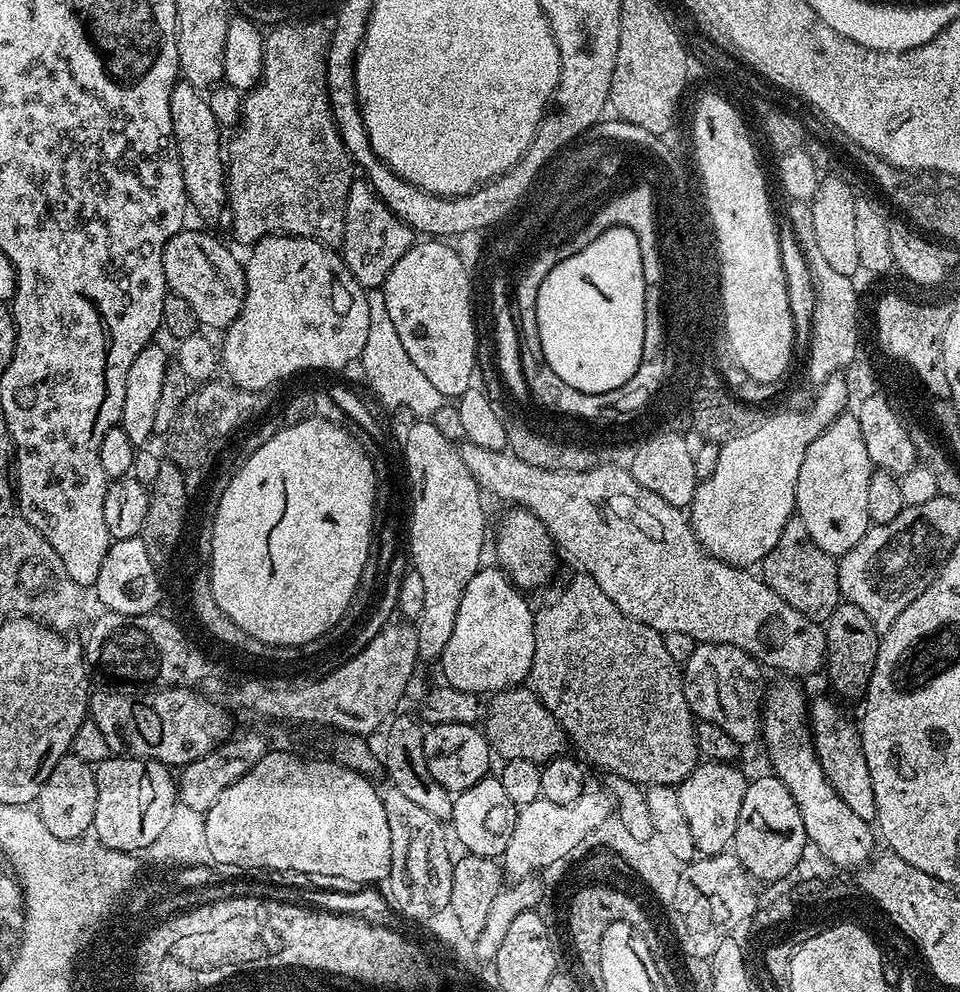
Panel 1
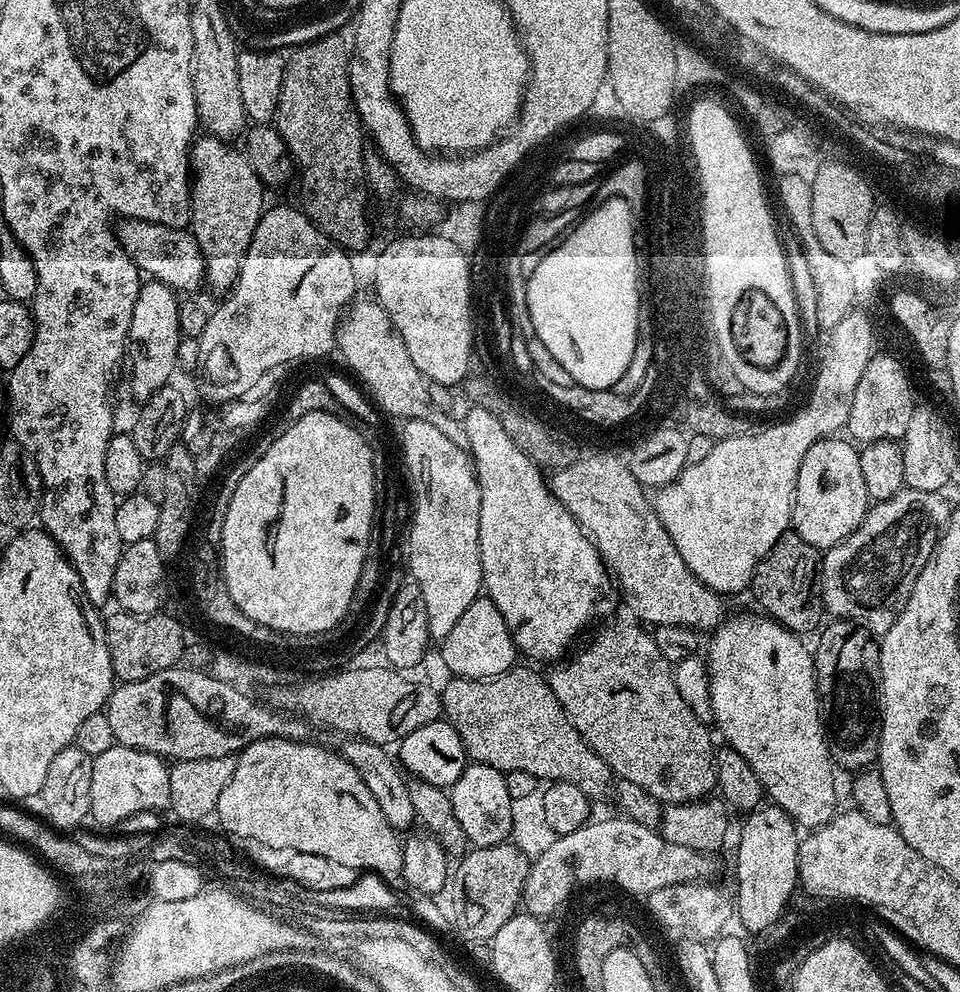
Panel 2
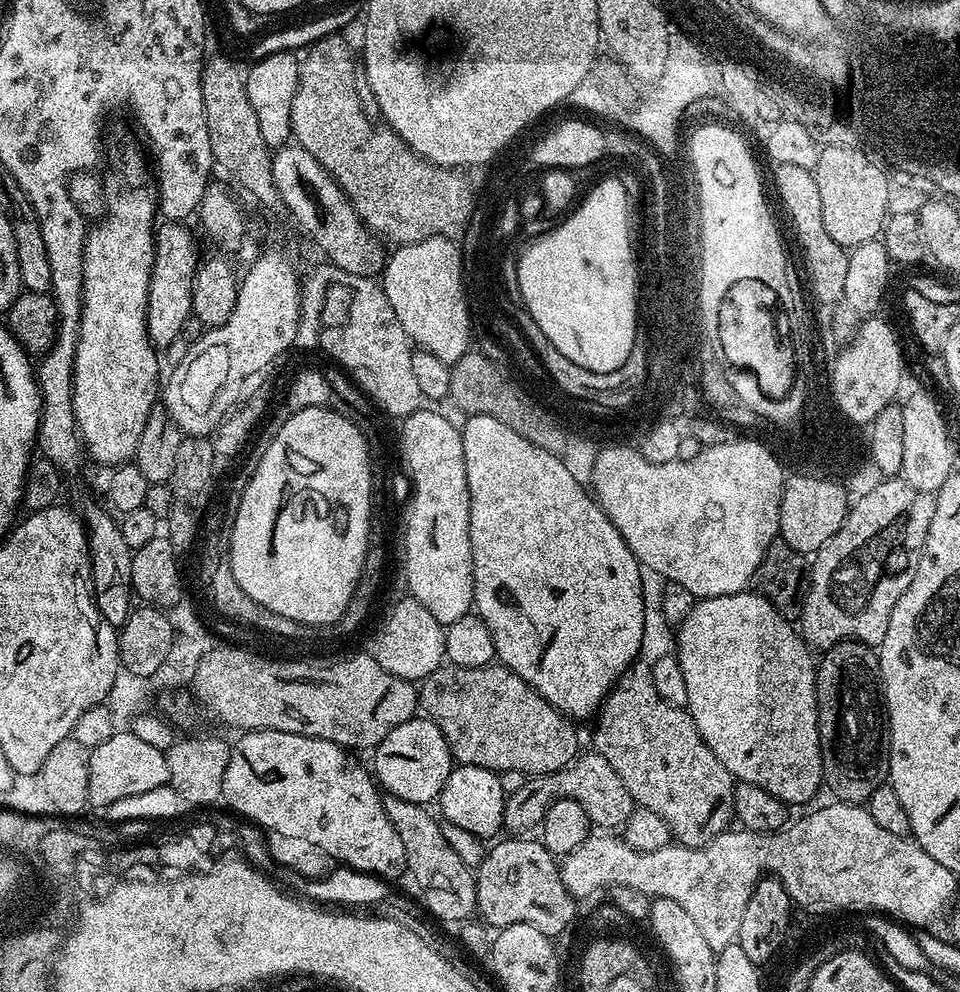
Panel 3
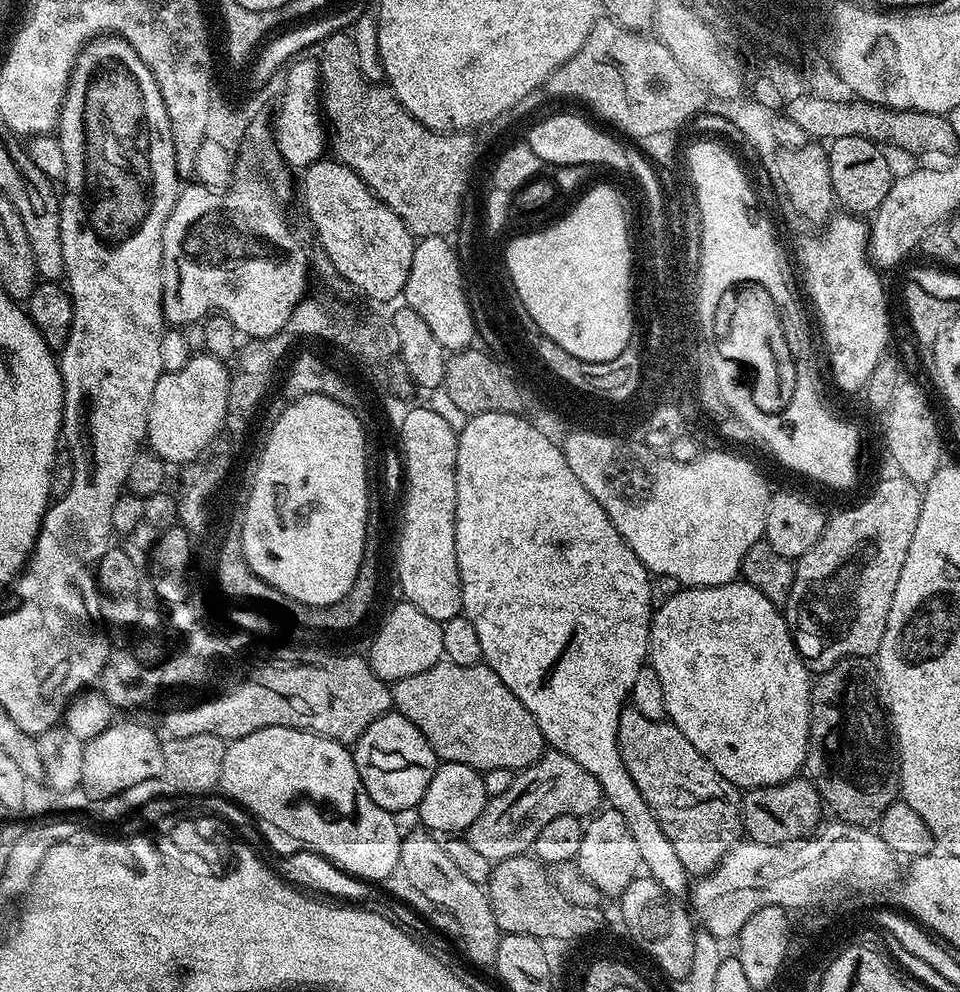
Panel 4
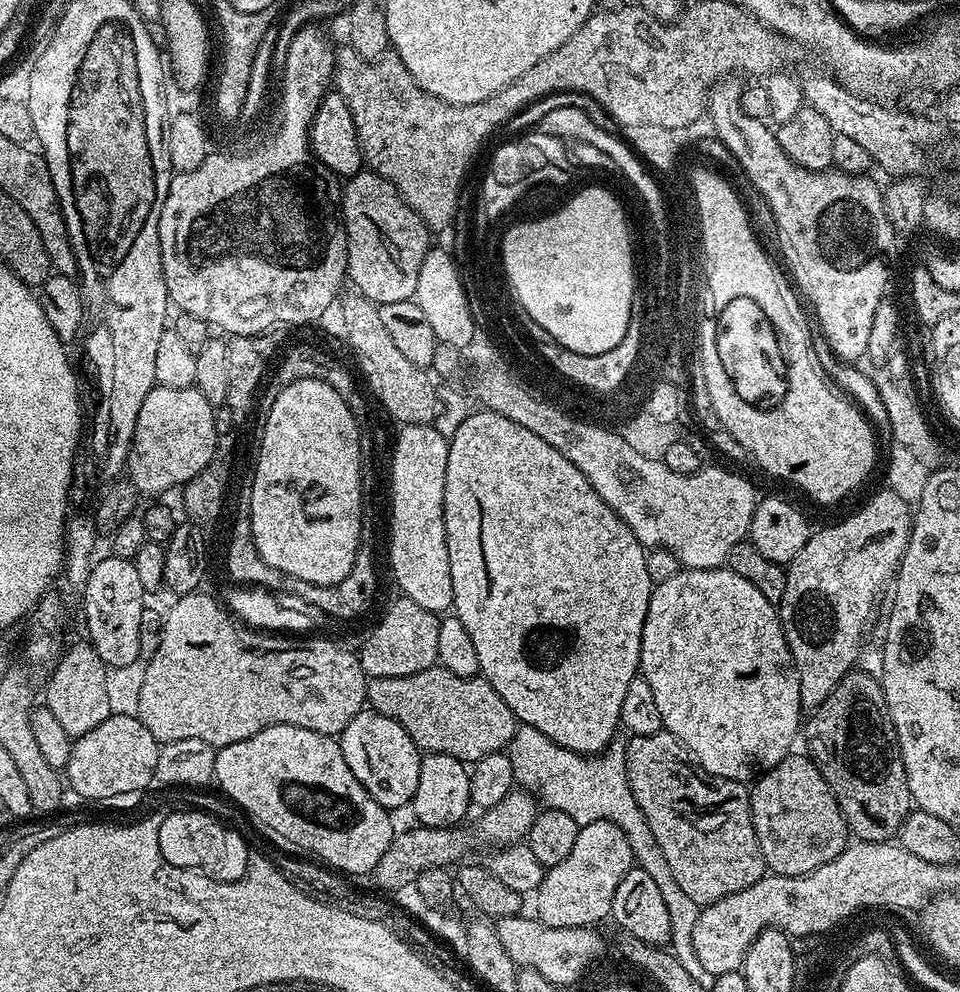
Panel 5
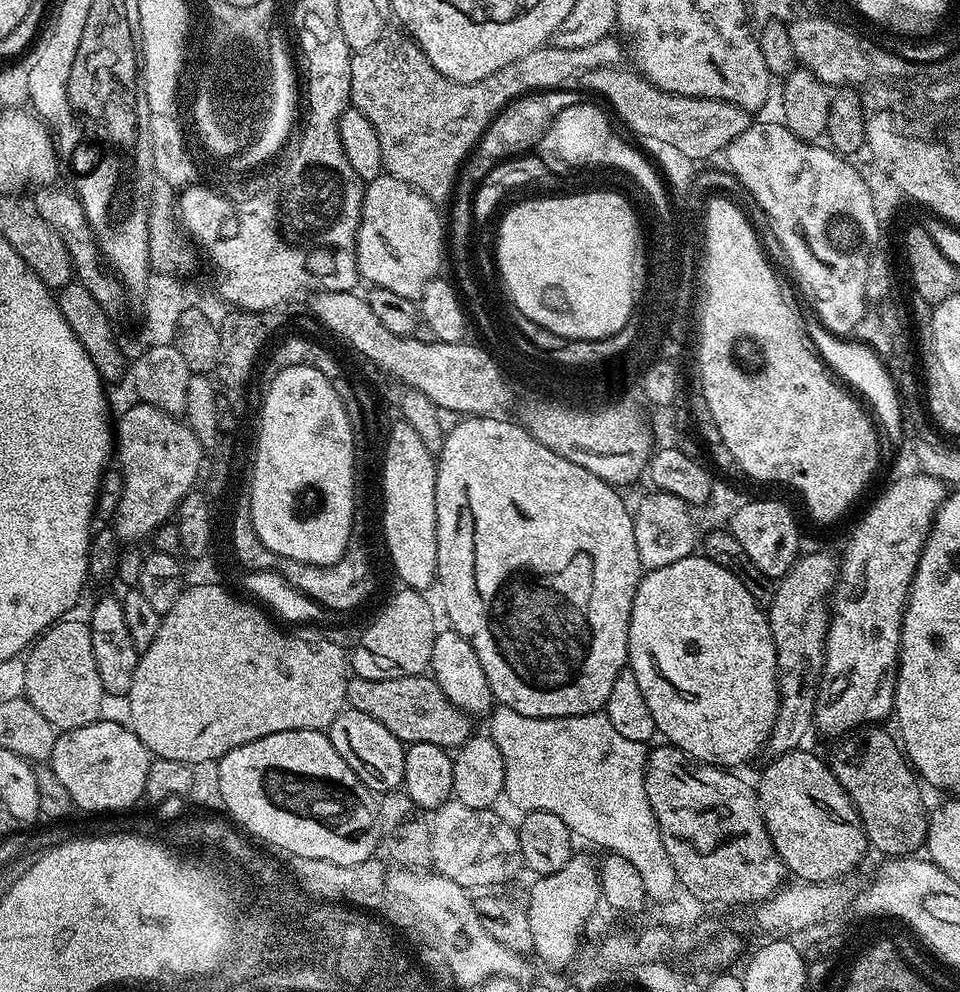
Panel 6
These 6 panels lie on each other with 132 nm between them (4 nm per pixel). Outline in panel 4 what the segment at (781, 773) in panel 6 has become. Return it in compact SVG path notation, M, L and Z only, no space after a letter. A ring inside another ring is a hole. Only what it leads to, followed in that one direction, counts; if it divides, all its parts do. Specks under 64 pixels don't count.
M793 778L769 788L750 788L742 796L742 828L748 840L759 844L785 844L816 831L821 823L822 799L808 778Z

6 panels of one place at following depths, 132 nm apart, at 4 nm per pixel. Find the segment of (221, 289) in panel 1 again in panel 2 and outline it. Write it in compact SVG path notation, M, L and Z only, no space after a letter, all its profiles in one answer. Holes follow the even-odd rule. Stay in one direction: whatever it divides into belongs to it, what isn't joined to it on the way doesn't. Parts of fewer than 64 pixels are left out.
M123 219L119 224L116 228L117 240L141 273L170 286L176 292L190 292L203 285L204 259L196 240L187 229L170 228L145 220Z

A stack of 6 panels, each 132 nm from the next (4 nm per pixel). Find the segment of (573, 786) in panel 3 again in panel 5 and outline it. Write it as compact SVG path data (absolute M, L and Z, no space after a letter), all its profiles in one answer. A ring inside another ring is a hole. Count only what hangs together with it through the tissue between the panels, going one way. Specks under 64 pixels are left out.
M514 790L506 794L506 798L498 802L498 806L481 811L472 832L464 828L465 826L450 828L412 826L409 832L397 831L392 837L392 845L386 850L386 854L382 854L378 866L370 874L371 879L376 879L376 884L382 891L396 894L407 884L415 885L418 876L429 868L447 869L450 864L455 865L463 861L464 851L475 840L480 844L496 844L492 846L517 845L527 837L537 811L538 801L531 792Z

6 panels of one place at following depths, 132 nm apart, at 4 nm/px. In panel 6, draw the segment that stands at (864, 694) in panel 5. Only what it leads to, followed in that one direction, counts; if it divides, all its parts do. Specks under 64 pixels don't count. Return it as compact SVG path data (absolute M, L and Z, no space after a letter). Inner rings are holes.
M870 726L858 733L841 739L830 759L832 773L838 778L839 784L847 791L852 804L859 812L863 830L869 845L882 853L886 858L903 858L915 855L925 847L928 838L928 805L922 794L923 787L912 766L908 763L897 739L878 726Z

